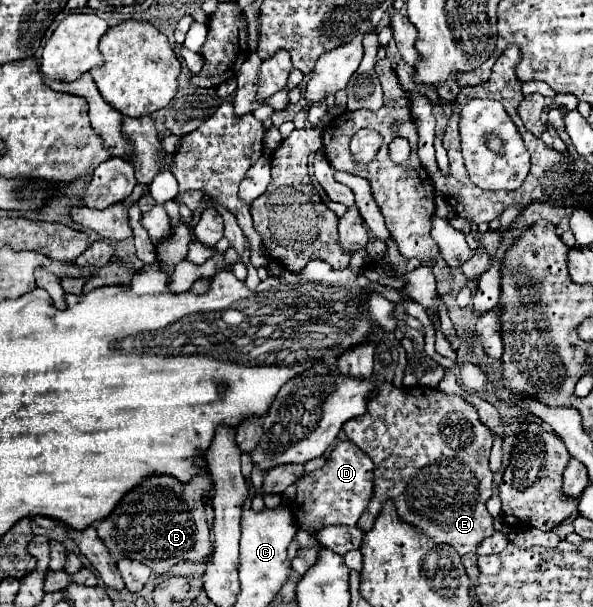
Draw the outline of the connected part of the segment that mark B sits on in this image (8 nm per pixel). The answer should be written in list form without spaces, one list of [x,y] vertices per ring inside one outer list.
[[[206,472],[196,474],[186,484],[180,484],[174,476],[166,474],[146,476],[142,484],[118,502],[108,518],[102,518],[96,524],[98,536],[114,558],[130,558],[146,564],[152,570],[152,578],[166,574],[168,568],[180,560],[208,560],[214,548],[204,514],[204,496],[210,490],[212,482]]]

